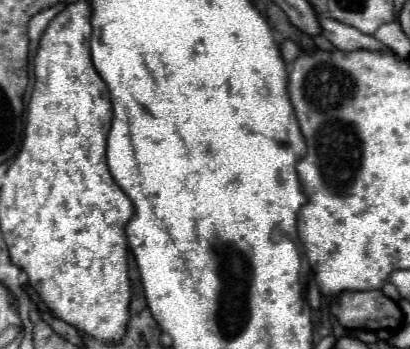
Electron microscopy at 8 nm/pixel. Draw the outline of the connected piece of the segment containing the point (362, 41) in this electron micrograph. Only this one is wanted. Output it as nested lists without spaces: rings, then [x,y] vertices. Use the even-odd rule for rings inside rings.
[[[321,19],[321,27],[323,27],[323,35],[341,51],[359,51],[359,49],[387,51],[387,47],[373,35],[365,35],[355,27],[339,23],[335,19]]]

